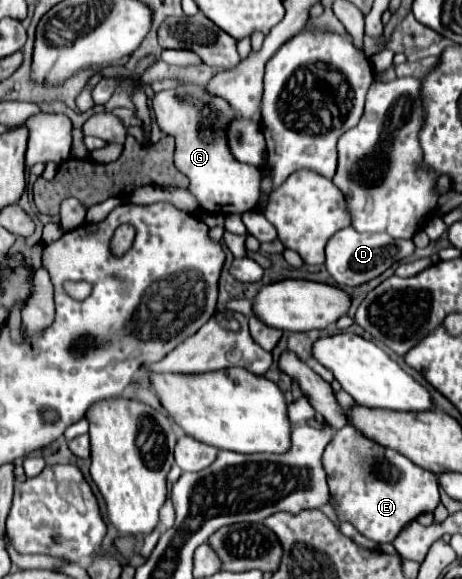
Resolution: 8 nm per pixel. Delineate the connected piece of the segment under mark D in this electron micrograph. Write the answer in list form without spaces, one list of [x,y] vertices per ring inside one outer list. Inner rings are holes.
[[[347,227],[347,229],[337,231],[327,241],[325,265],[327,265],[327,271],[333,275],[333,279],[339,285],[357,287],[361,283],[375,279],[391,265],[407,259],[409,255],[413,255],[413,251],[415,251],[415,245],[411,239],[393,239],[391,235],[385,235],[385,233],[359,233],[353,227]]]

